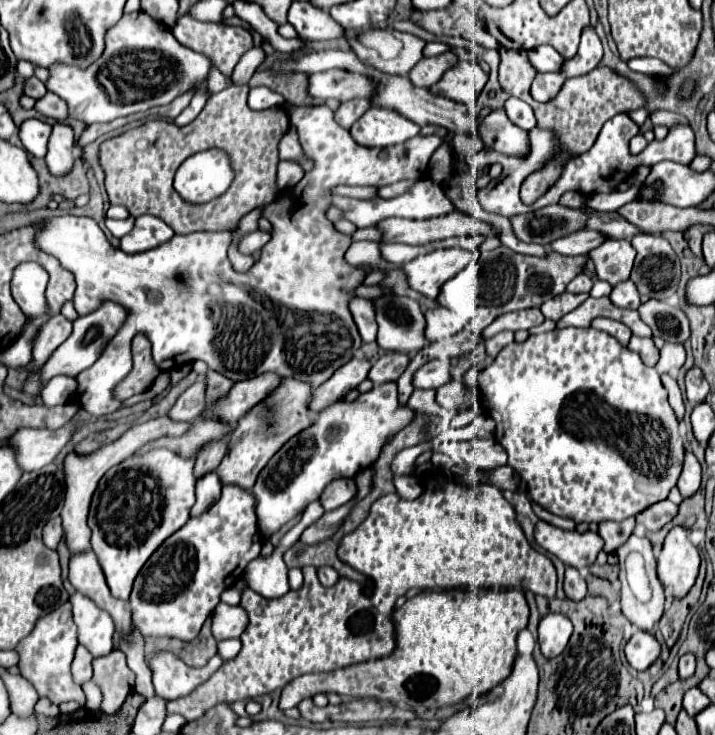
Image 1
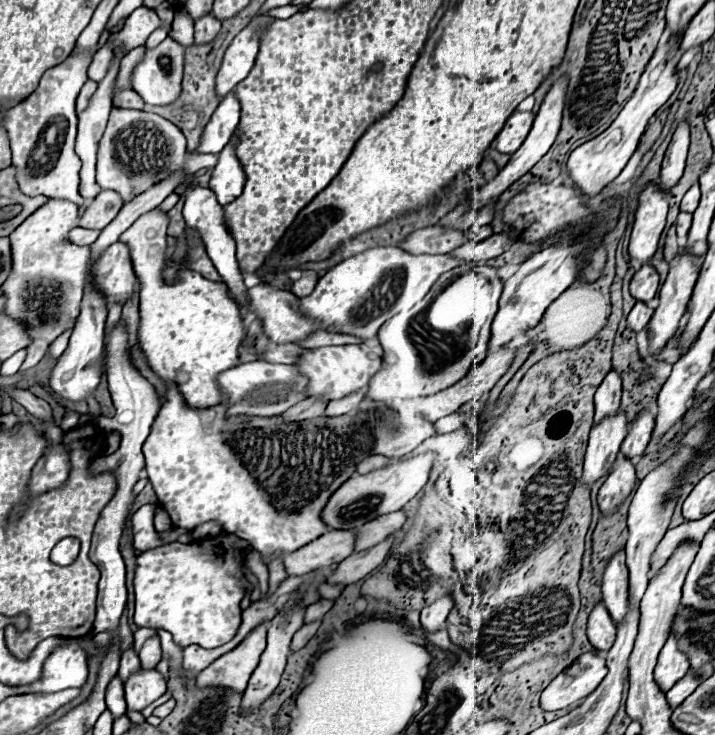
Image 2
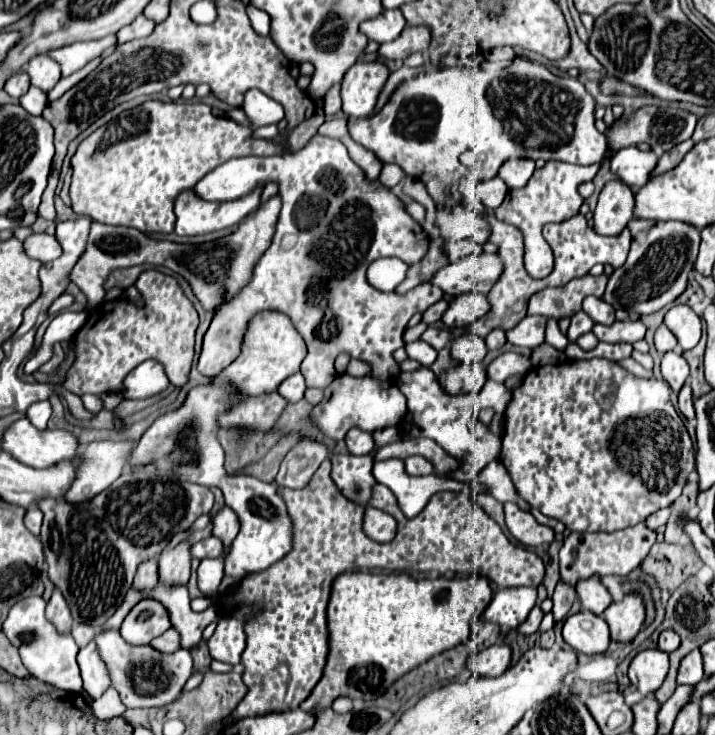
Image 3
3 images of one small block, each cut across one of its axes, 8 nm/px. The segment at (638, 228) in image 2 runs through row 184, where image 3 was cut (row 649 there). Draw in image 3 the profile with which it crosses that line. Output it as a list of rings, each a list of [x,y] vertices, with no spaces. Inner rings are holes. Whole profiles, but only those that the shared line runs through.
[[[656,648],[642,650],[634,656],[628,668],[630,682],[642,694],[656,692],[668,674],[668,654]]]

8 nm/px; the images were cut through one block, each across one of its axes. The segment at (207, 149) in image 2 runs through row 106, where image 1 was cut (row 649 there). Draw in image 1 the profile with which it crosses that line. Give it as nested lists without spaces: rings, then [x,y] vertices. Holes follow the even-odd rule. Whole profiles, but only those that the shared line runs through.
[[[239,638],[235,639],[227,639],[218,642],[218,656],[224,660],[224,662],[228,662],[228,660],[232,660],[242,647],[242,643]]]

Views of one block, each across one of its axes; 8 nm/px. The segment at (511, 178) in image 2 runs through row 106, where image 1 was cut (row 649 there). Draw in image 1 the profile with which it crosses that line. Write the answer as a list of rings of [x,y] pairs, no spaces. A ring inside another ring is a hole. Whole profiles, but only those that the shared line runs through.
[[[548,614],[540,620],[538,626],[538,644],[540,644],[540,652],[548,658],[558,656],[572,634],[572,622],[568,620],[568,616],[564,614]]]

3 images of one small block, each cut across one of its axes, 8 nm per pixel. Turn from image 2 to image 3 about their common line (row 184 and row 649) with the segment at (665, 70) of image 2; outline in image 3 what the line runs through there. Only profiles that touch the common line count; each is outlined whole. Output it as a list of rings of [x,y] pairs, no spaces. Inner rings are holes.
[[[586,610],[570,614],[564,620],[562,636],[574,650],[584,654],[602,654],[610,644],[608,624],[600,616]]]

